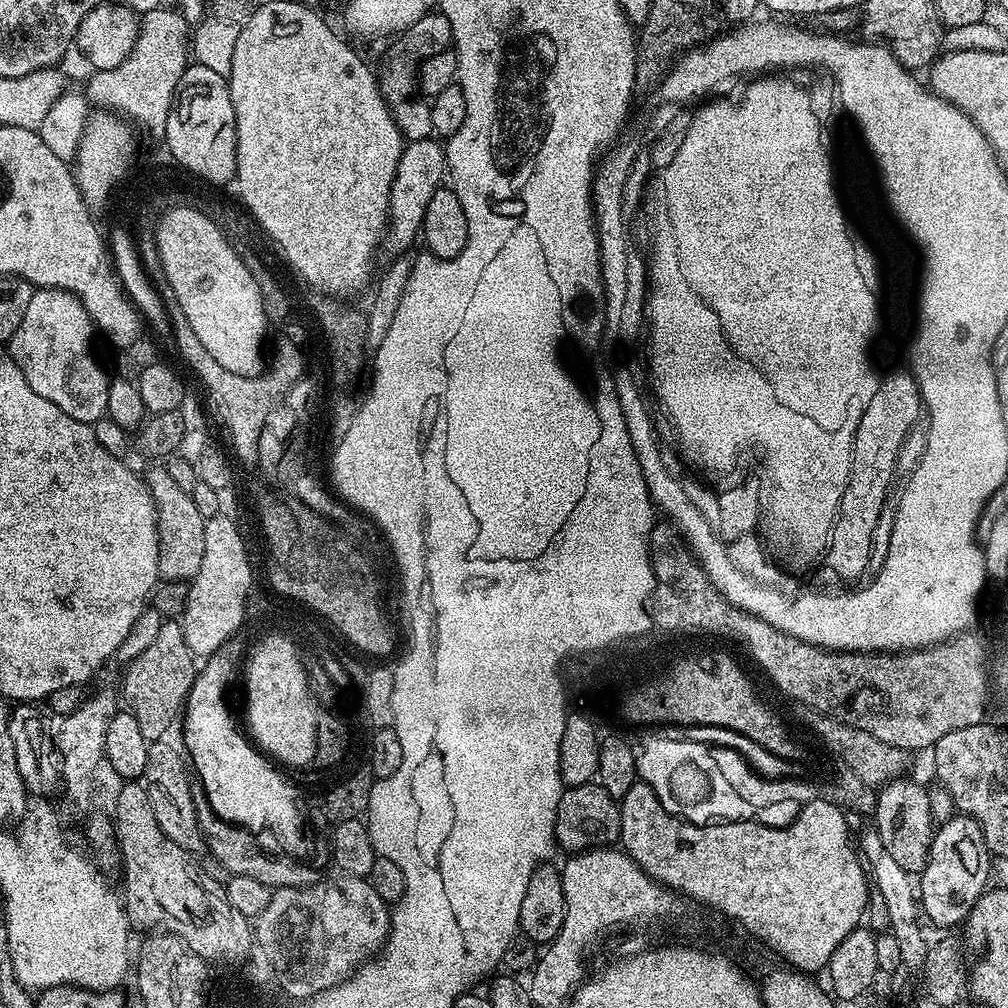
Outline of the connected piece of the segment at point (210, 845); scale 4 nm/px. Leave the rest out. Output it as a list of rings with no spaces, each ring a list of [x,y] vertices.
[[[193,787],[192,797],[194,798],[194,810],[198,818],[198,826],[204,835],[207,851],[218,862],[222,862],[222,866],[226,866],[226,870],[230,870],[232,875],[254,878],[273,890],[278,888],[309,888],[312,883],[320,878],[320,876],[301,876],[296,866],[289,861],[272,860],[272,857],[264,856],[264,852],[260,853],[252,840],[248,839],[248,836],[244,835],[243,832],[236,833],[235,829],[219,823],[216,812],[210,806],[203,788]]]

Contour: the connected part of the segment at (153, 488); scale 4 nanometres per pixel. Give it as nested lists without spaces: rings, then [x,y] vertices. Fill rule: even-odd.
[[[154,464],[148,472],[145,471],[145,484],[155,500],[156,516],[159,518],[160,560],[159,577],[163,581],[182,580],[189,581],[196,576],[198,567],[202,564],[203,547],[205,546],[205,519],[194,504],[191,493],[182,490],[178,482],[170,477],[170,472],[165,465]]]

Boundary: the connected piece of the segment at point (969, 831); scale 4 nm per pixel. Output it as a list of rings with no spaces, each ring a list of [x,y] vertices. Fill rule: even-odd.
[[[955,814],[949,817],[935,829],[928,861],[918,876],[918,903],[923,915],[928,915],[940,928],[952,928],[973,915],[976,899],[989,884],[990,853],[982,826],[973,816]]]

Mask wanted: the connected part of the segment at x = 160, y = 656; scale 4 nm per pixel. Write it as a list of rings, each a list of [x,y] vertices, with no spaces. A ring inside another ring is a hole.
[[[168,618],[161,623],[158,635],[154,637],[152,643],[145,652],[138,654],[138,658],[134,658],[129,662],[124,671],[124,692],[122,688],[122,700],[126,703],[127,711],[134,714],[134,718],[138,718],[138,726],[142,729],[142,734],[149,740],[163,740],[169,734],[172,723],[181,719],[184,706],[188,703],[188,692],[192,688],[192,679],[196,677],[198,671],[197,661],[192,655],[190,646],[186,646],[186,638],[184,637],[183,627],[175,619]]]

